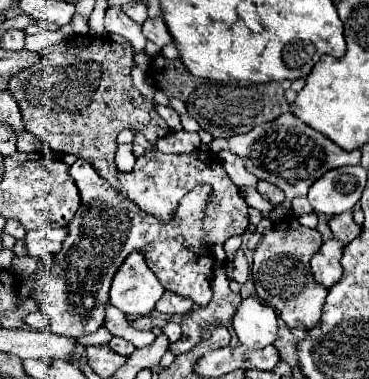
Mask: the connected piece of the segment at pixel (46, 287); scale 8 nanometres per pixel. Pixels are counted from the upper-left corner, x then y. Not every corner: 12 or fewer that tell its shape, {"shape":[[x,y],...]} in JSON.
{"shape":[[76,159],[82,205],[32,295],[52,333],[104,325],[134,249],[164,289],[212,299],[210,185],[162,223]]}

